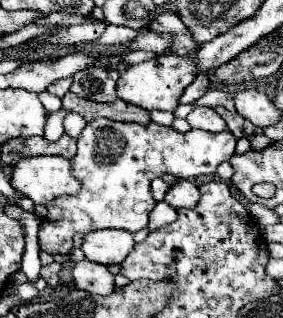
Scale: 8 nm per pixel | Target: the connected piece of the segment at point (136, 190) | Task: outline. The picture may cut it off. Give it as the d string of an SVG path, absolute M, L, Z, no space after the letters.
M93 120L83 128L77 138L77 154L71 160L71 174L81 182L79 194L59 196L51 204L47 204L47 216L39 224L39 246L47 254L69 254L71 242L77 232L89 234L101 228L117 228L127 232L139 232L147 226L147 216L155 208L155 200L151 196L151 180L163 174L175 174L179 178L195 178L203 174L213 174L217 166L229 160L235 154L237 138L231 132L205 132L205 130L189 130L185 134L159 126L155 122L141 126L133 122L113 122L113 120Z

